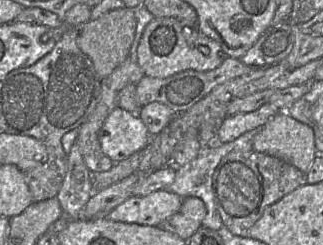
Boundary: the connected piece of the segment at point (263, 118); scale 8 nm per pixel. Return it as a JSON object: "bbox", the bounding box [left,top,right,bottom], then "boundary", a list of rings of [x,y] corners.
{"bbox":[217,103,280,143],"boundary":[[[267,103],[252,112],[227,116],[218,129],[217,138],[222,143],[231,142],[250,130],[264,126],[280,111],[277,106]]]}

